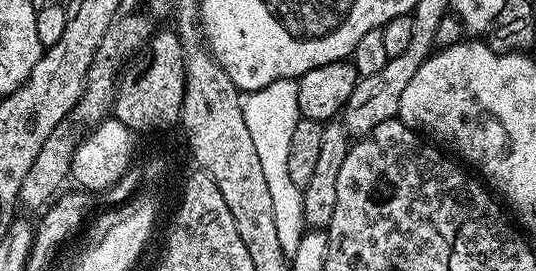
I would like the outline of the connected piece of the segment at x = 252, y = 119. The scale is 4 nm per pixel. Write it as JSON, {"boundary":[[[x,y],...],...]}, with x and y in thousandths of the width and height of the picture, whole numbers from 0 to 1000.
{"boundary":[[[515,292],[515,306],[500,306],[500,321],[485,321],[468,343],[453,339],[448,358],[451,428],[463,461],[465,494],[470,498],[472,539],[478,542],[479,576],[485,583],[502,716],[507,720],[517,878],[522,882],[522,904],[535,941],[552,926],[565,860],[575,845],[567,808],[563,697],[545,675],[537,646],[537,542],[545,528],[545,483],[552,483],[552,454],[563,432],[554,343],[554,295]]]}

